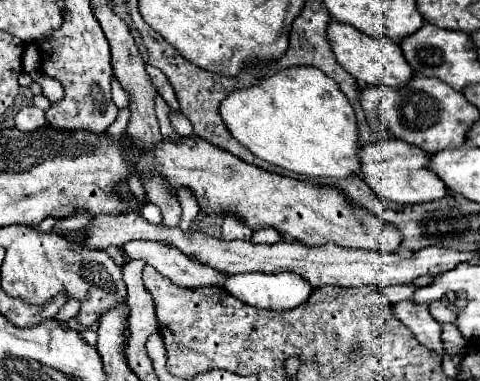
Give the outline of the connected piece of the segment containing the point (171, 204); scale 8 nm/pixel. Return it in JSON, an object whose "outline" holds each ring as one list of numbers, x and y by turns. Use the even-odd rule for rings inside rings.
{"outline":[[147,175,143,177,143,187,147,193,147,201,155,203,161,209,165,227,177,227,181,219,181,205,177,197,169,191,167,183,157,175]]}

